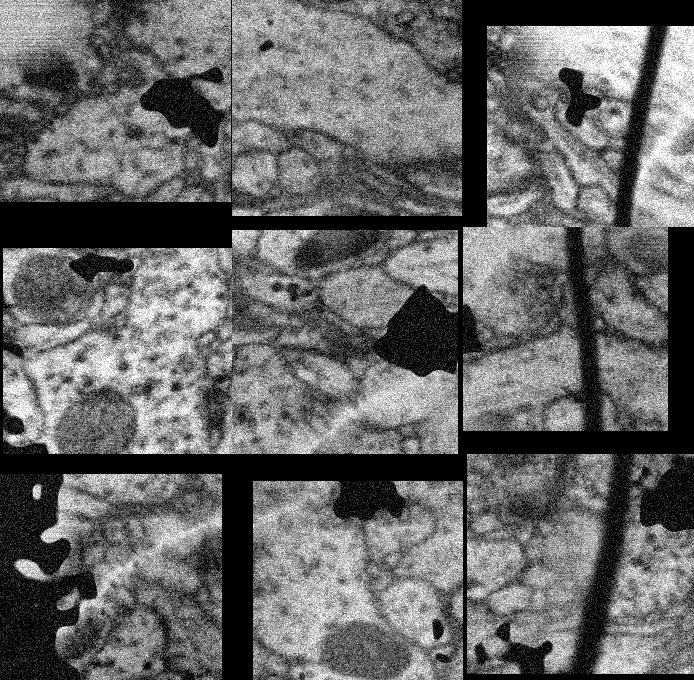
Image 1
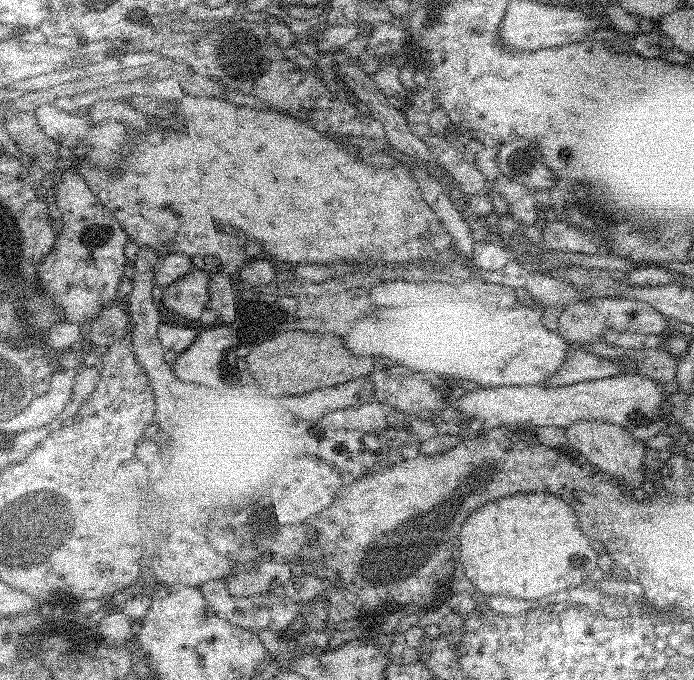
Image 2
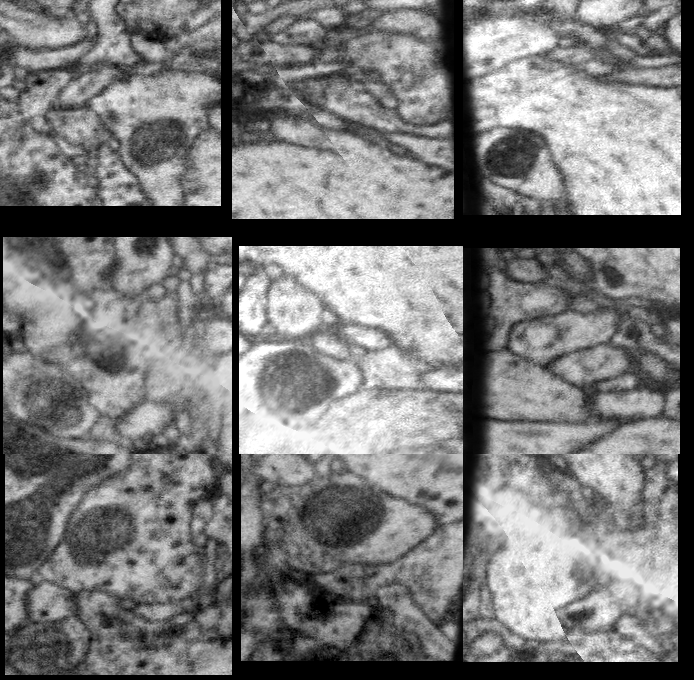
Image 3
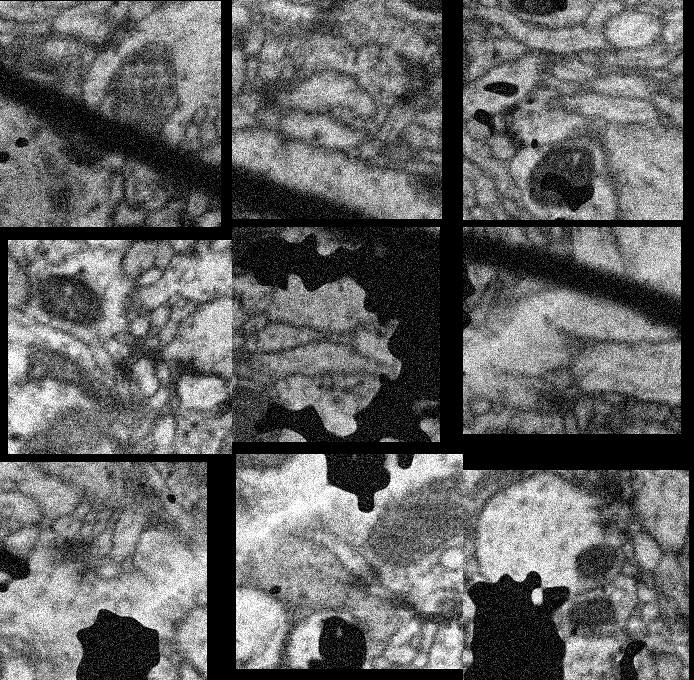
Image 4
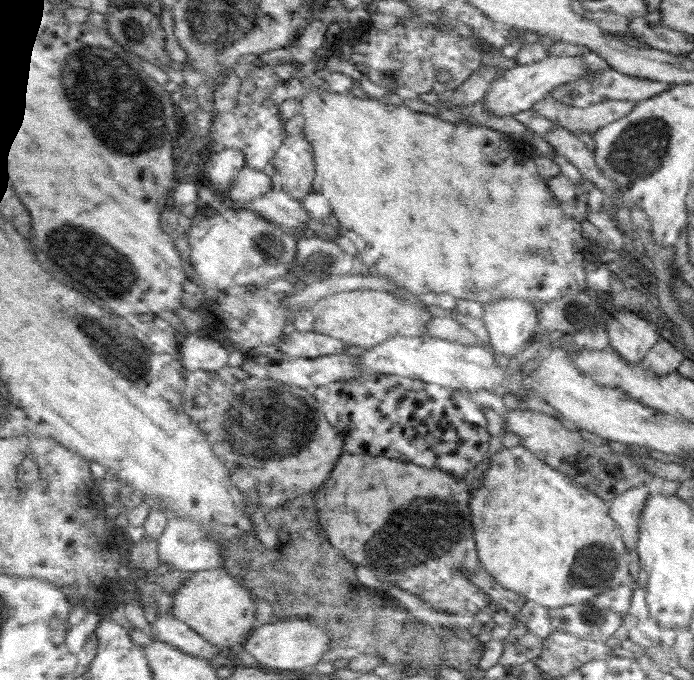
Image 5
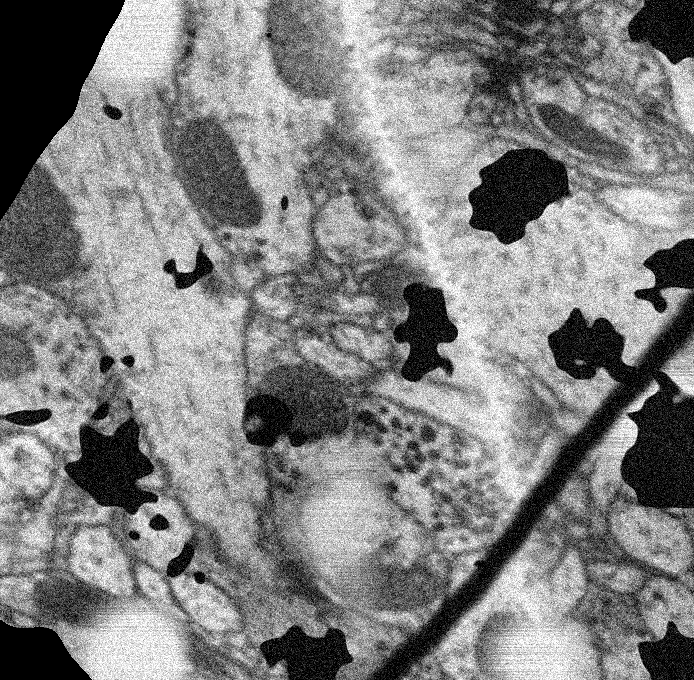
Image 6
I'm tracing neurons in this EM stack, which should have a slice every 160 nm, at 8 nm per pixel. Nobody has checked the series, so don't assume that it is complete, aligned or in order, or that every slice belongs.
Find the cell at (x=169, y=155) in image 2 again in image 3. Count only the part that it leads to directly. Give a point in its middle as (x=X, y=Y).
(x=439, y=264)

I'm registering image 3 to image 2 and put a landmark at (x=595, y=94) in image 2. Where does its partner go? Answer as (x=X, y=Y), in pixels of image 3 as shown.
(x=589, y=95)

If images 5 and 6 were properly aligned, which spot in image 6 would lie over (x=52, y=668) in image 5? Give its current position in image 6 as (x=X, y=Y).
(x=2, y=519)

